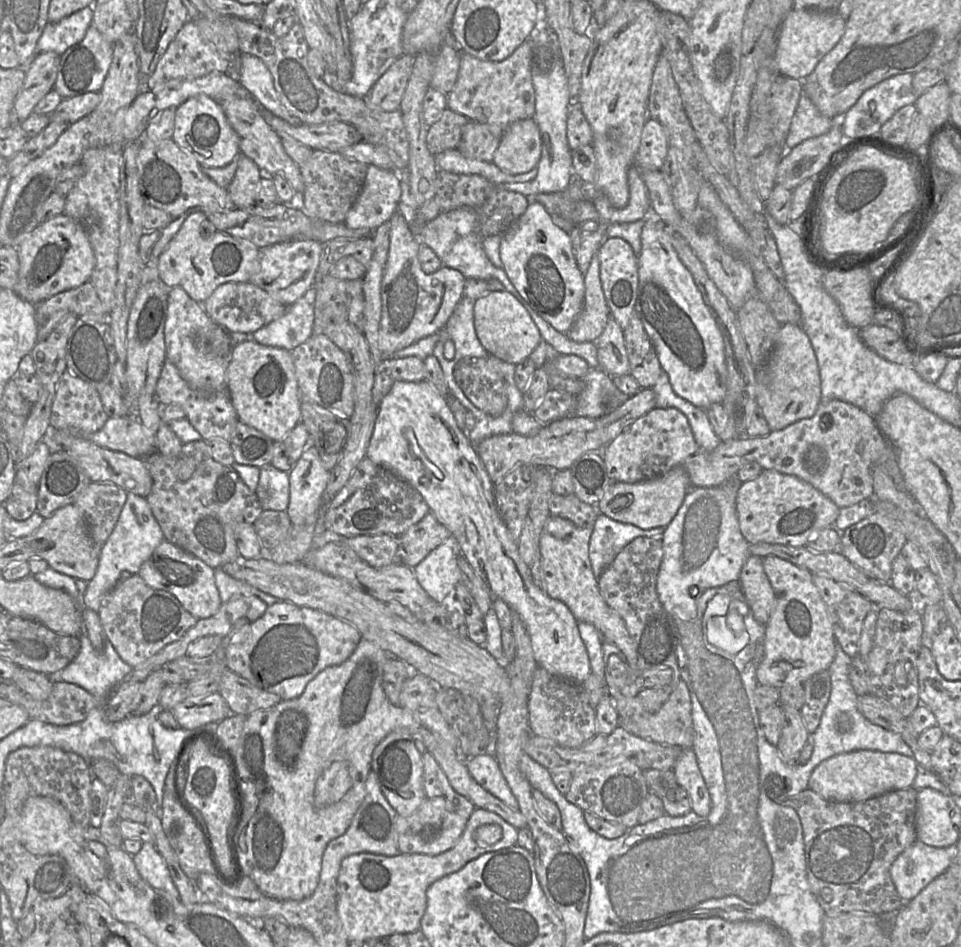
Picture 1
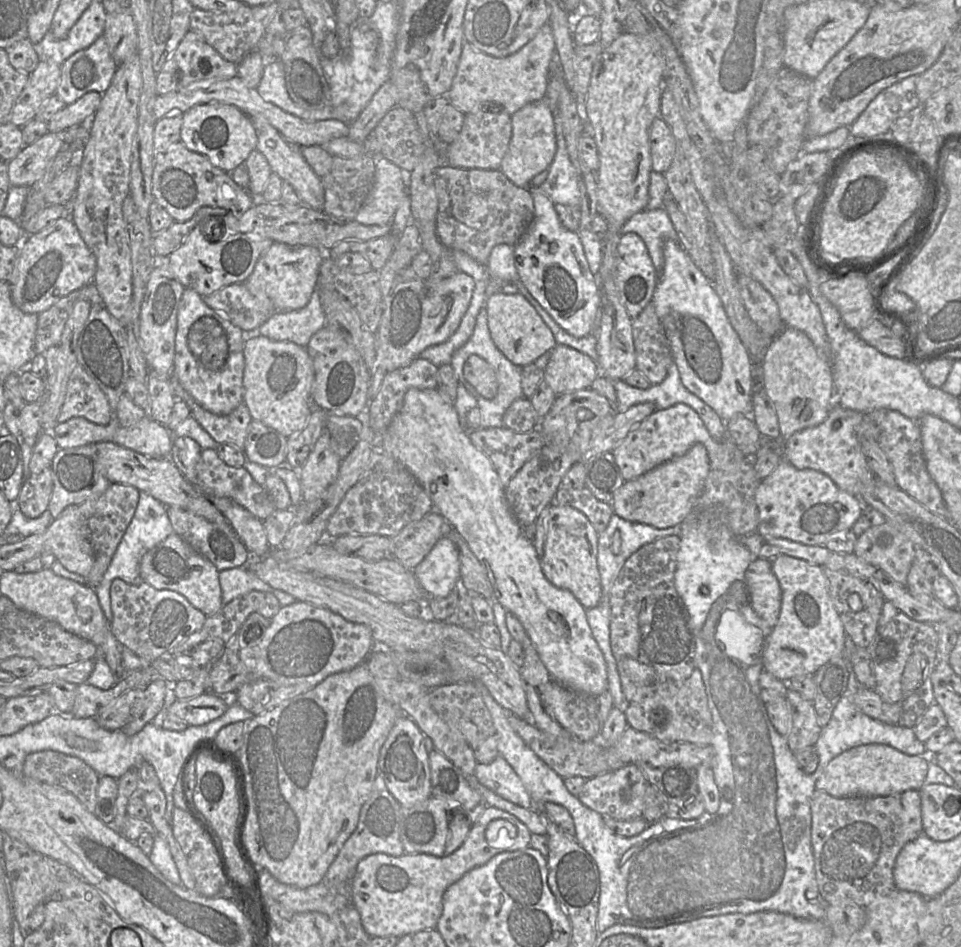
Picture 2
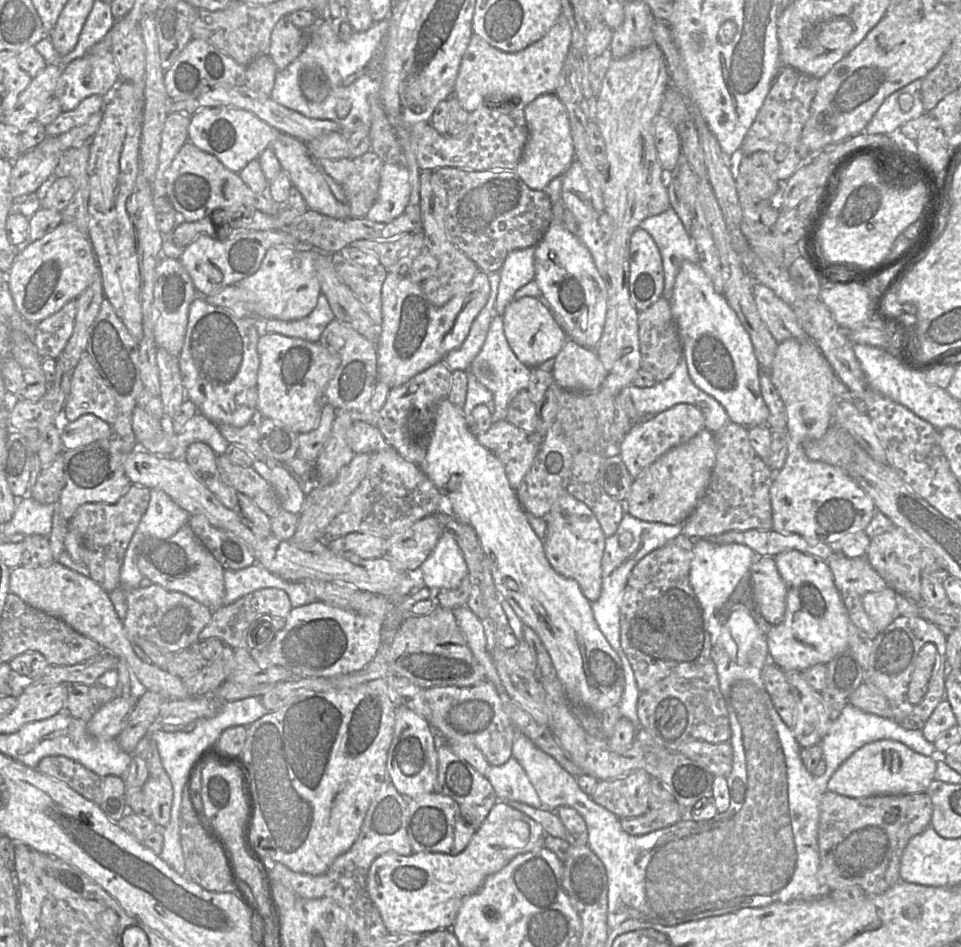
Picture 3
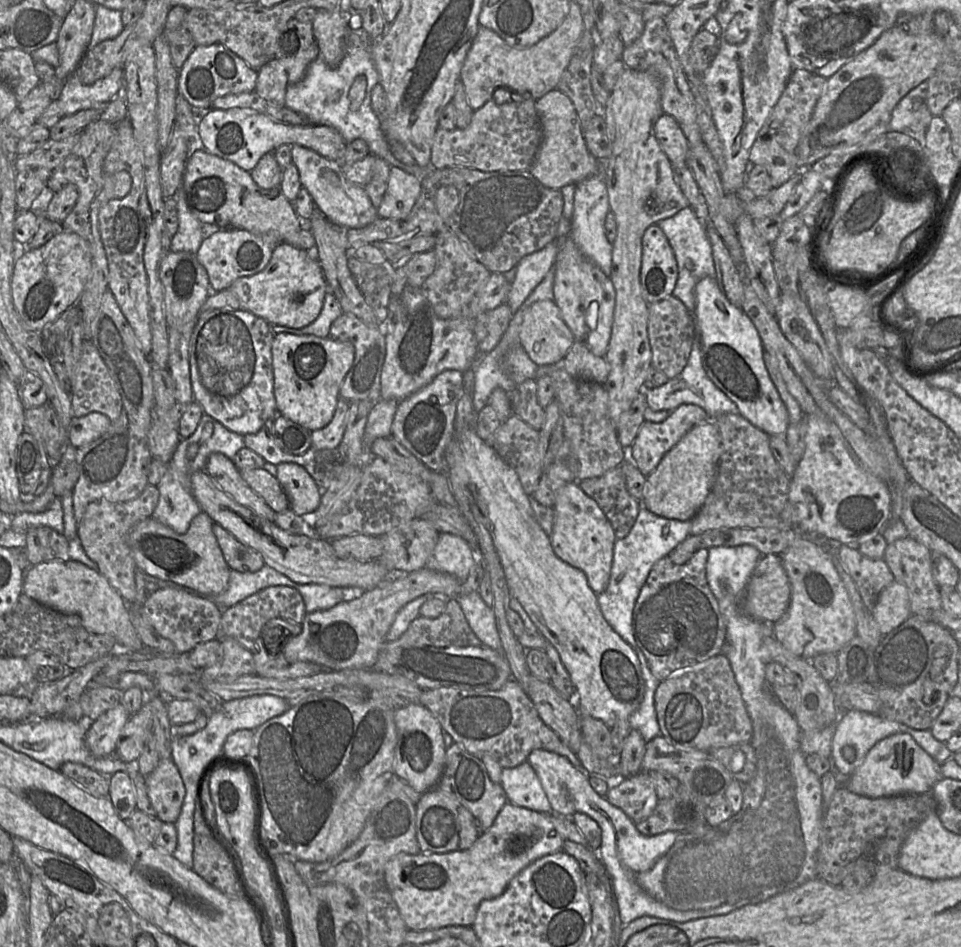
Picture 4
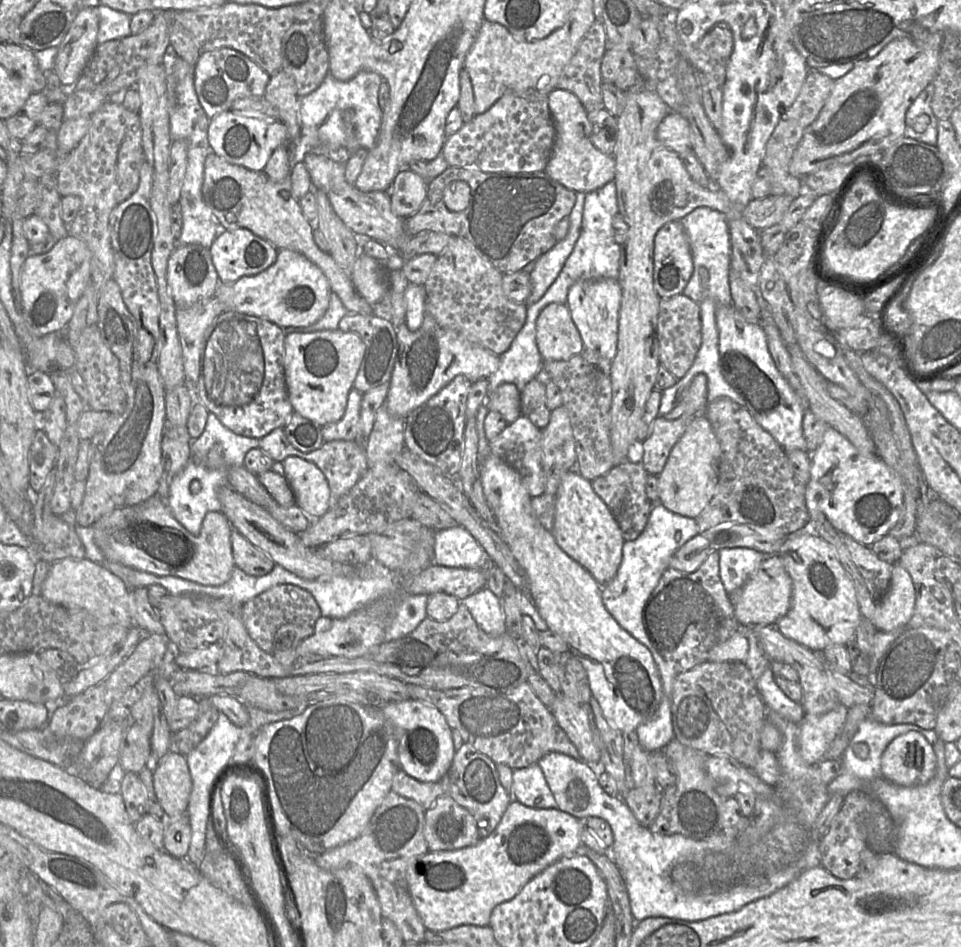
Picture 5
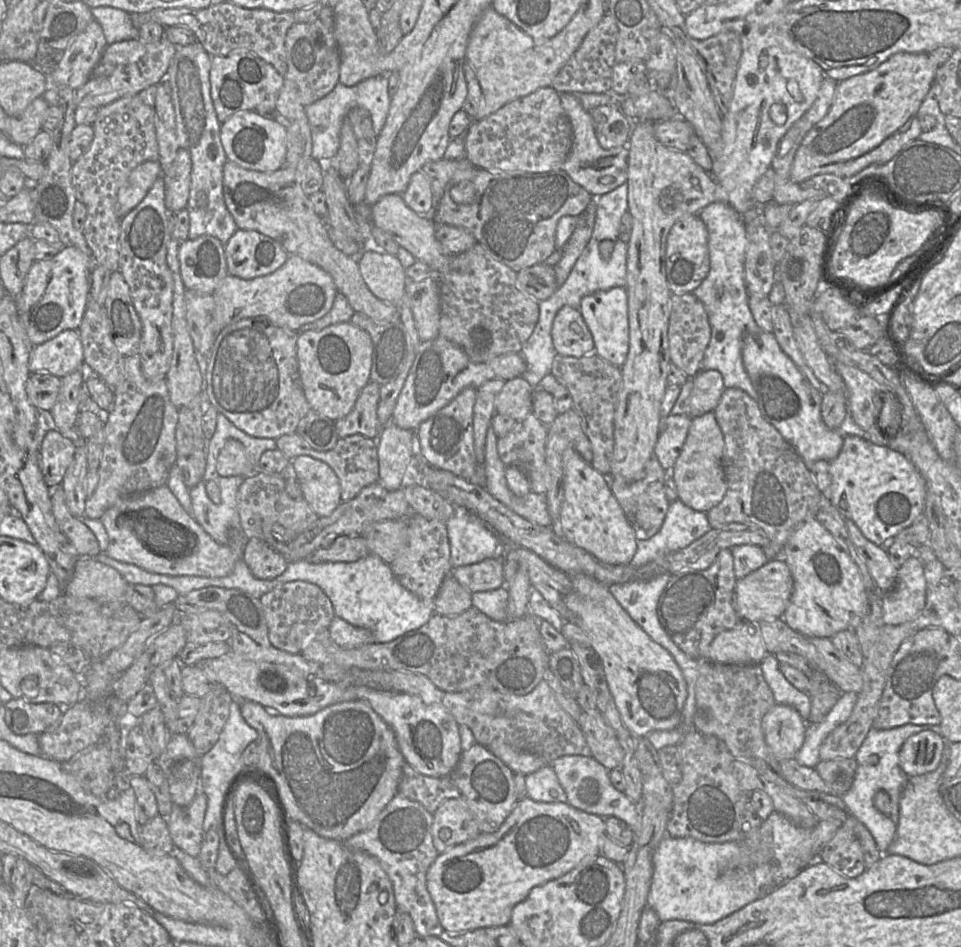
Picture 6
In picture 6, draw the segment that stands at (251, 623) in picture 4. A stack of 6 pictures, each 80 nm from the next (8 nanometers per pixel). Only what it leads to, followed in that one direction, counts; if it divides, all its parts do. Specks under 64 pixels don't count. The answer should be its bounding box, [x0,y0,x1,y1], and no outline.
[260,581,336,653]

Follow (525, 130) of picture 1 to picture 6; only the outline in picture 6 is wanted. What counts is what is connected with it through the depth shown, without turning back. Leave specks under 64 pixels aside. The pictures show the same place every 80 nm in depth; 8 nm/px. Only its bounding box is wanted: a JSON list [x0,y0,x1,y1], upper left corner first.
[560,93,629,197]

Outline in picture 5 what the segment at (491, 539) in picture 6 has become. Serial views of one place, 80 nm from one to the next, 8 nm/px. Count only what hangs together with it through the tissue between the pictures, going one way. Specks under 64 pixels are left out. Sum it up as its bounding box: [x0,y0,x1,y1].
[433,527,485,569]

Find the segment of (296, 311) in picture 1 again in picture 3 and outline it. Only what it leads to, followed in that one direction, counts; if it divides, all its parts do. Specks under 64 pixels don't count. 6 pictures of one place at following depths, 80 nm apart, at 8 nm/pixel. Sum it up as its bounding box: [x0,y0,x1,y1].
[263,294,334,342]

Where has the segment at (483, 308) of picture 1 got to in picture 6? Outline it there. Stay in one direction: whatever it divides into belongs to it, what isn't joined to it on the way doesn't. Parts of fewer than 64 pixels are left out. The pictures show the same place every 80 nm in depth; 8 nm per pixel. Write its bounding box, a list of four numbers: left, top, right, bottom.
[551,306,595,357]

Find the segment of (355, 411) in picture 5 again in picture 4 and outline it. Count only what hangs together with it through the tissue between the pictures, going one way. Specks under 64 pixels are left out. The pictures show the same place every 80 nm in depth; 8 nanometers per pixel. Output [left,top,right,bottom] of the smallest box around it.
[312,399,350,450]

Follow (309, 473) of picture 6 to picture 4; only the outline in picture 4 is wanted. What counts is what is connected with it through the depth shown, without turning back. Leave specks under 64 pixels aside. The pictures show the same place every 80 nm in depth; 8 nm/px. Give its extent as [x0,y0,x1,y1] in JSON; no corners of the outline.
[276,463,322,518]

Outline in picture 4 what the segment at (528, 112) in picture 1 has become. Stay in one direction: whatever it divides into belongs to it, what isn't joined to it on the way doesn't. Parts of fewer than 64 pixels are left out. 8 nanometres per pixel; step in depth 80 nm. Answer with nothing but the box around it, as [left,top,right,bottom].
[459,1,584,111]

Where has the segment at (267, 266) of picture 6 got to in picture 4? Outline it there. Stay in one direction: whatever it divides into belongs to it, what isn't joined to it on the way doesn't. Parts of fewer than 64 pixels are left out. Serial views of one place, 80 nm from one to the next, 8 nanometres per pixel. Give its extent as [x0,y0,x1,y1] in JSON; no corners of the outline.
[195,229,275,292]

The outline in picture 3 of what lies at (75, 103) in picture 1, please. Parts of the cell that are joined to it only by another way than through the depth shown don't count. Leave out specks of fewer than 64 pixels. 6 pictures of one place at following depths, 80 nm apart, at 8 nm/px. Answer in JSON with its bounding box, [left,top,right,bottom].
[45,95,105,137]

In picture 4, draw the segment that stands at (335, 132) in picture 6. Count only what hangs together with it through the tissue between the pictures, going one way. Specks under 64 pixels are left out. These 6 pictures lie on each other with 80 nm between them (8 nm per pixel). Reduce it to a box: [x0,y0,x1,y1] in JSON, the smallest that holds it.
[284,28,425,179]

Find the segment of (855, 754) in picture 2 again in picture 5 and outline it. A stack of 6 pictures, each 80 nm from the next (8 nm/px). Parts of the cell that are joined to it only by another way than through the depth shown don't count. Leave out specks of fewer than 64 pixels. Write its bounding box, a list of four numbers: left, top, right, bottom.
[881,732,936,786]

